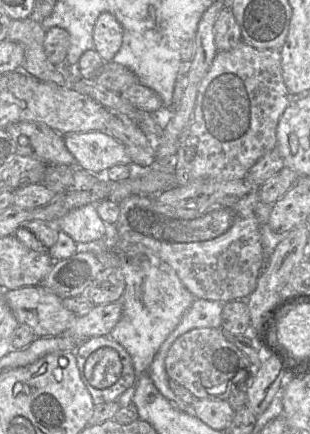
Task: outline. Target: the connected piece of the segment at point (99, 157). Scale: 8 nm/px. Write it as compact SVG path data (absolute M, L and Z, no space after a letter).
M107 132L70 133L63 138L77 166L95 175L104 175L115 165L132 165L127 148Z

